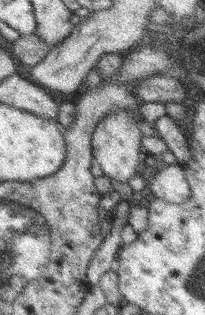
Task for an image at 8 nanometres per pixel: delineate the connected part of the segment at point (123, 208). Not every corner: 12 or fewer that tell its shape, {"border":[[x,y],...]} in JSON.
{"border":[[120,200],[110,231],[86,267],[86,280],[96,285],[114,267],[122,245],[120,230],[130,204]]}

